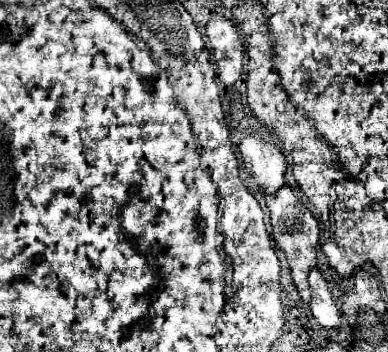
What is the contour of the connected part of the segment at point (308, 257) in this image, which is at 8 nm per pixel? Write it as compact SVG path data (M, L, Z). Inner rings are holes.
M284 185L280 187L280 191L276 195L264 195L266 197L266 205L270 209L270 219L272 219L272 233L276 239L278 249L286 255L286 261L290 265L290 273L292 279L298 287L300 297L308 303L310 299L310 287L308 287L308 273L310 269L316 267L316 245L318 245L318 235L320 235L320 227L316 217L308 211L308 207L300 201L298 189L292 185ZM306 215L306 221L304 221Z

